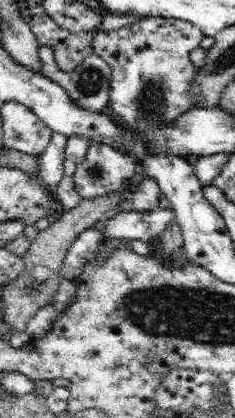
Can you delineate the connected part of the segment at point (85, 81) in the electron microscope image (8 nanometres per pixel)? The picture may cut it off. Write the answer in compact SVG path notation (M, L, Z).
M39 46L38 56L42 62L42 75L62 86L72 101L92 111L100 112L106 108L110 99L112 68L98 54L84 59L72 73L58 67L50 46Z

